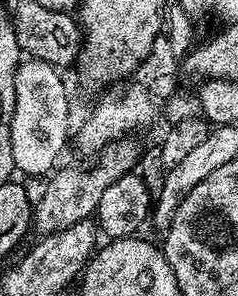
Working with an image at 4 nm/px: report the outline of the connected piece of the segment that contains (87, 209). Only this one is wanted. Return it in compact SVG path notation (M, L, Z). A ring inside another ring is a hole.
M124 138L114 140L112 144L105 146L94 160L95 165L88 172L83 168L60 167L46 181L47 189L33 208L34 231L39 231L39 234L56 232L65 230L65 226L73 226L73 222L92 219L99 211L101 194L105 194L105 190L109 190L109 186L113 186L117 178L130 176L136 171L141 160L141 151L139 152L139 144L135 138Z

